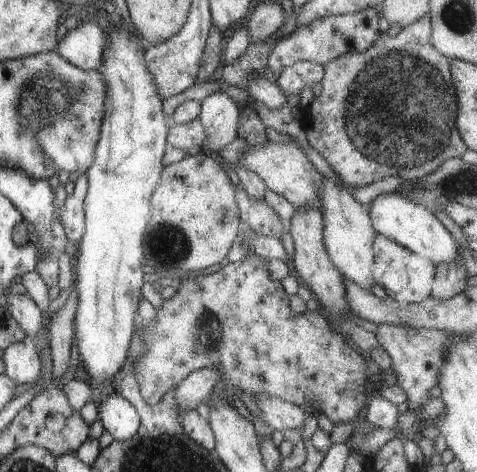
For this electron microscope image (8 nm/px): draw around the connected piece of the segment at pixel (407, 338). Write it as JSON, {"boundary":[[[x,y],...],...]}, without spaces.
{"boundary":[[[393,325],[379,326],[376,332],[381,348],[393,361],[393,371],[398,385],[403,389],[410,411],[422,409],[430,400],[430,390],[439,385],[441,369],[447,362],[447,351],[461,336],[439,329],[412,329]]]}

